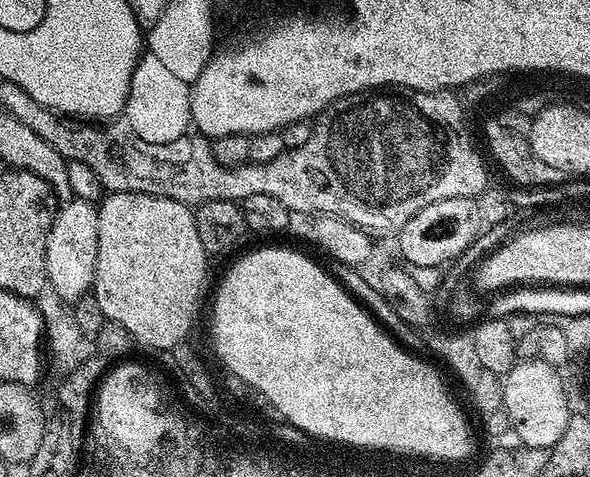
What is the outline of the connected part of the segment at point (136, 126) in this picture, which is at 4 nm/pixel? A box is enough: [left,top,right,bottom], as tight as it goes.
[126,52,192,143]

